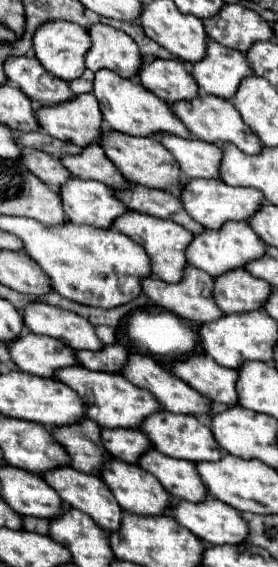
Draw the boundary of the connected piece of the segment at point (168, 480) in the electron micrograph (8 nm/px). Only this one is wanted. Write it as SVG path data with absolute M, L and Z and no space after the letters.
M152 449L138 465L152 473L174 499L190 503L202 503L208 499L208 489L204 489L206 485L202 483L194 463L168 457L158 449Z

